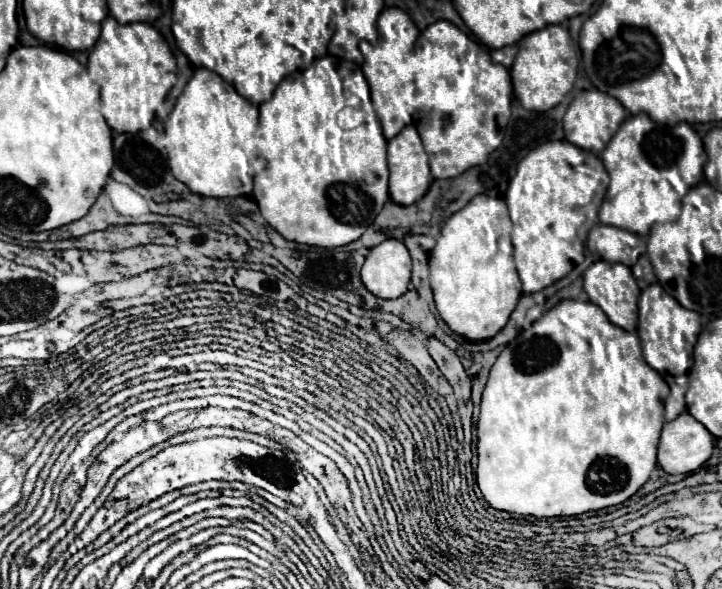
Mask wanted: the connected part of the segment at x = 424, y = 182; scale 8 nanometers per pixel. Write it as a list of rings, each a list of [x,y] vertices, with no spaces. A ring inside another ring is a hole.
[[[406,126],[398,136],[388,140],[388,168],[390,168],[390,198],[396,204],[408,206],[420,200],[432,184],[428,156],[422,148],[422,140],[414,126]]]

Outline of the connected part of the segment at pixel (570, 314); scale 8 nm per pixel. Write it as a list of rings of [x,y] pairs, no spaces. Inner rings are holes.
[[[562,300],[548,310],[540,320],[536,320],[528,330],[518,334],[498,356],[490,370],[486,388],[482,392],[480,418],[478,418],[478,466],[476,466],[476,484],[484,500],[508,514],[536,516],[536,518],[554,518],[554,516],[578,516],[586,512],[596,512],[608,506],[616,506],[630,496],[634,496],[648,480],[650,472],[656,468],[656,446],[660,430],[664,424],[664,400],[668,398],[670,388],[664,378],[646,366],[642,358],[640,338],[634,332],[626,332],[620,326],[614,326],[606,314],[592,302],[582,300]],[[574,374],[582,374],[586,382],[574,382]]]

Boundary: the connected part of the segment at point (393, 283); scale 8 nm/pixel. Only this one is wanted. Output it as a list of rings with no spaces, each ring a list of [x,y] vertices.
[[[394,238],[370,248],[362,266],[364,286],[378,298],[400,298],[410,284],[412,260],[406,246]]]

